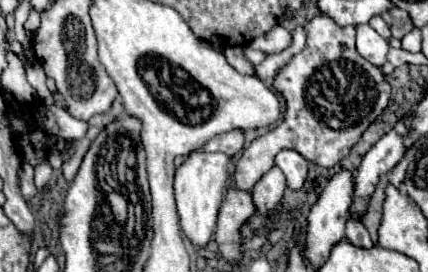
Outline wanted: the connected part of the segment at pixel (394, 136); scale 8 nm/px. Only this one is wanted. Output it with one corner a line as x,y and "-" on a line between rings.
406,113
398,123
396,127
386,133
362,159
362,165
358,167
356,171
356,177
354,177
354,195
352,195
352,205
350,205
350,215
358,217
362,221
362,217
366,215
366,209
368,209
368,203
370,203
370,197
376,189
376,183
378,179
388,173
406,153
404,145
402,145
402,135
406,135
406,125
404,121
412,115

